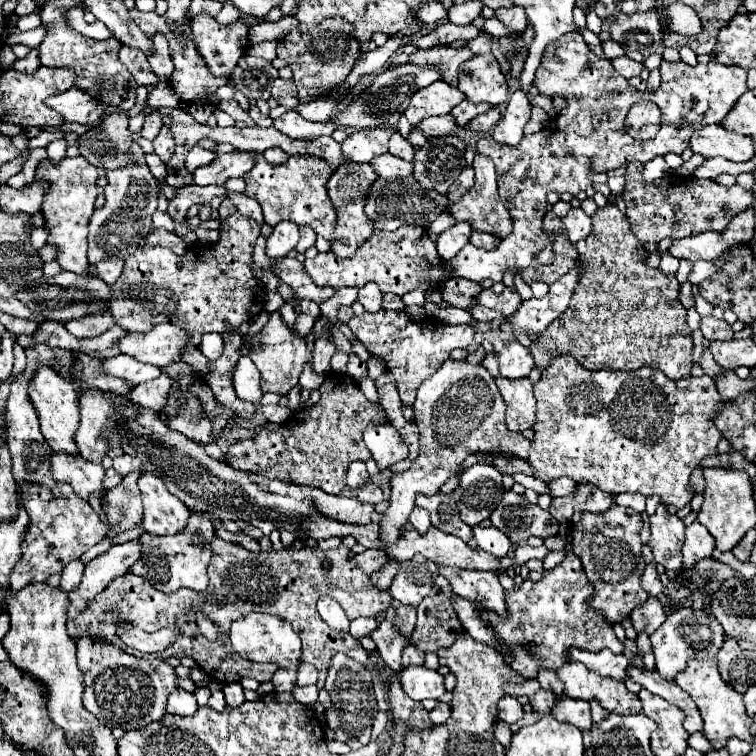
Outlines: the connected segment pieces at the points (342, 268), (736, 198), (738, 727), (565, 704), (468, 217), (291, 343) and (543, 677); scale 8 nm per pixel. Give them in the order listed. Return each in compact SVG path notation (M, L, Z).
M400 227L398 231L380 231L376 229L370 239L366 239L358 249L354 257L340 259L332 251L318 253L314 259L304 261L306 271L310 273L312 281L320 287L364 287L368 281L374 281L380 285L382 293L396 293L404 295L414 289L436 289L444 285L444 281L450 277L452 269L448 269L448 263L438 255L436 243L428 237L428 233L422 227Z
M630 161L626 165L626 187L622 199L626 203L626 217L634 235L642 243L658 243L664 237L682 239L692 237L702 231L722 231L726 229L734 213L746 211L754 205L752 191L742 189L740 185L722 187L712 179L694 179L694 177L660 177L654 181L642 179L644 163Z
M716 659L688 661L688 667L682 673L678 673L676 683L694 699L696 707L700 709L700 715L704 719L704 735L712 743L714 749L724 749L728 745L730 737L738 737L738 739L754 745L754 737L750 735L752 719L746 713L744 697L722 681L722 677L718 673Z
M562 697L562 699L552 707L552 717L556 717L558 721L576 725L580 731L590 731L590 729L592 729L590 703L580 701L580 699Z
M476 153L472 167L476 171L476 181L464 193L464 197L450 207L450 215L456 221L470 221L470 225L472 225L474 231L484 231L484 233L490 233L494 237L508 237L510 235L510 229L512 229L512 221L510 221L508 209L502 205L500 195L498 195L498 183L496 183L494 163L490 161L490 157Z
M274 311L270 315L270 321L266 323L264 331L250 341L250 345L254 345L254 343L262 345L262 353L260 355L250 355L252 361L256 363L256 367L262 373L262 389L278 393L278 395L284 395L292 387L296 387L298 385L298 377L304 371L306 361L312 357L312 349L308 347L308 341L304 337L300 337L298 333L288 329L288 325L282 321L280 311Z
M540 669L538 673L536 673L536 679L540 681L540 685L542 685L542 689L552 689L556 695L564 695L562 693L562 683L558 681L558 677L556 677L556 673L552 671L552 669Z

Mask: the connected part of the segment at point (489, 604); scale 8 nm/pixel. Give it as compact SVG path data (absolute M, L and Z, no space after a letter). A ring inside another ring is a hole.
M438 567L438 571L450 581L456 595L482 605L498 617L510 617L504 589L498 580L498 571L470 571L454 567Z

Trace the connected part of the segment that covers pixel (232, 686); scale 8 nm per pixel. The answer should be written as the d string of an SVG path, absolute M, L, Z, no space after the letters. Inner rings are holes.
M228 683L222 687L224 695L226 695L226 703L230 707L238 707L242 705L246 699L244 699L244 691L242 691L242 685L240 683Z

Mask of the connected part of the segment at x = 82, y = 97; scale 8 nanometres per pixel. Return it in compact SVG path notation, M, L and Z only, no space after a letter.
M68 89L66 93L54 95L46 99L46 105L54 111L58 111L66 123L82 123L82 125L94 125L94 121L104 113L106 107L98 105L96 101L90 101L86 93L80 89Z

